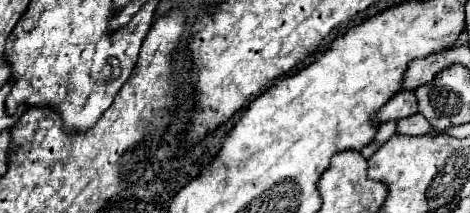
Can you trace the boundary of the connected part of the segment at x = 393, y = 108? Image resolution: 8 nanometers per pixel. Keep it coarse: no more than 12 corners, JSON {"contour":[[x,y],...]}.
{"contour":[[398,92],[376,114],[376,122],[418,112],[414,92]]}

